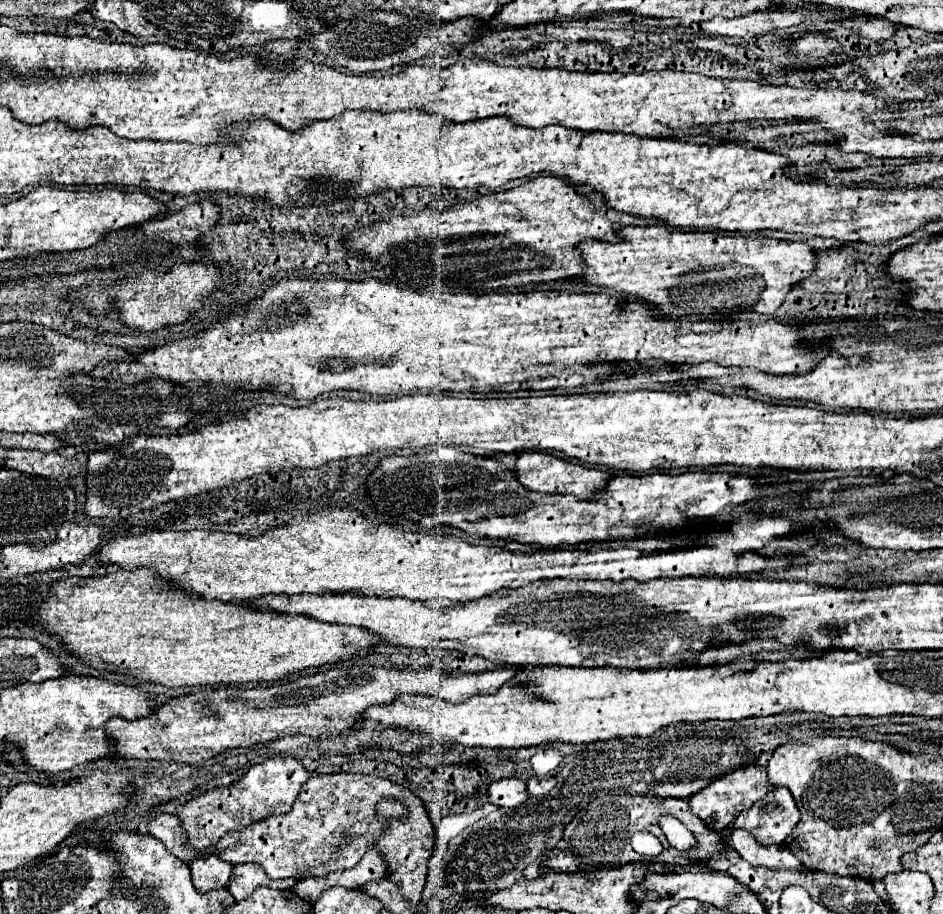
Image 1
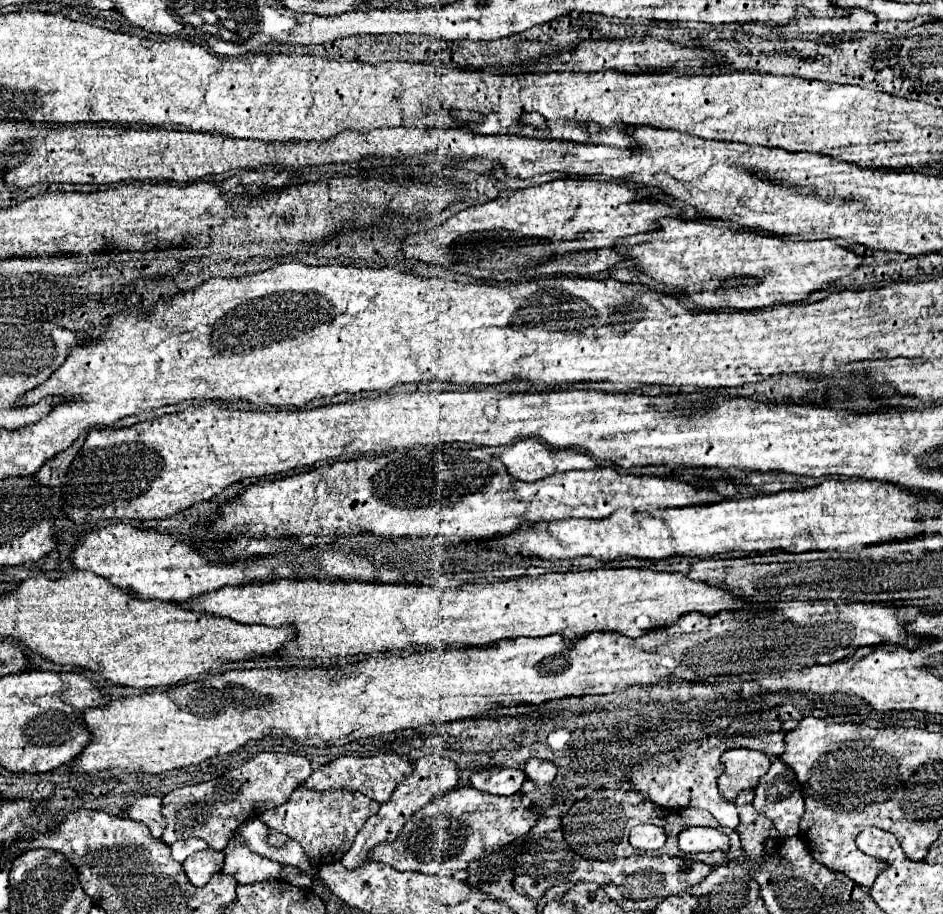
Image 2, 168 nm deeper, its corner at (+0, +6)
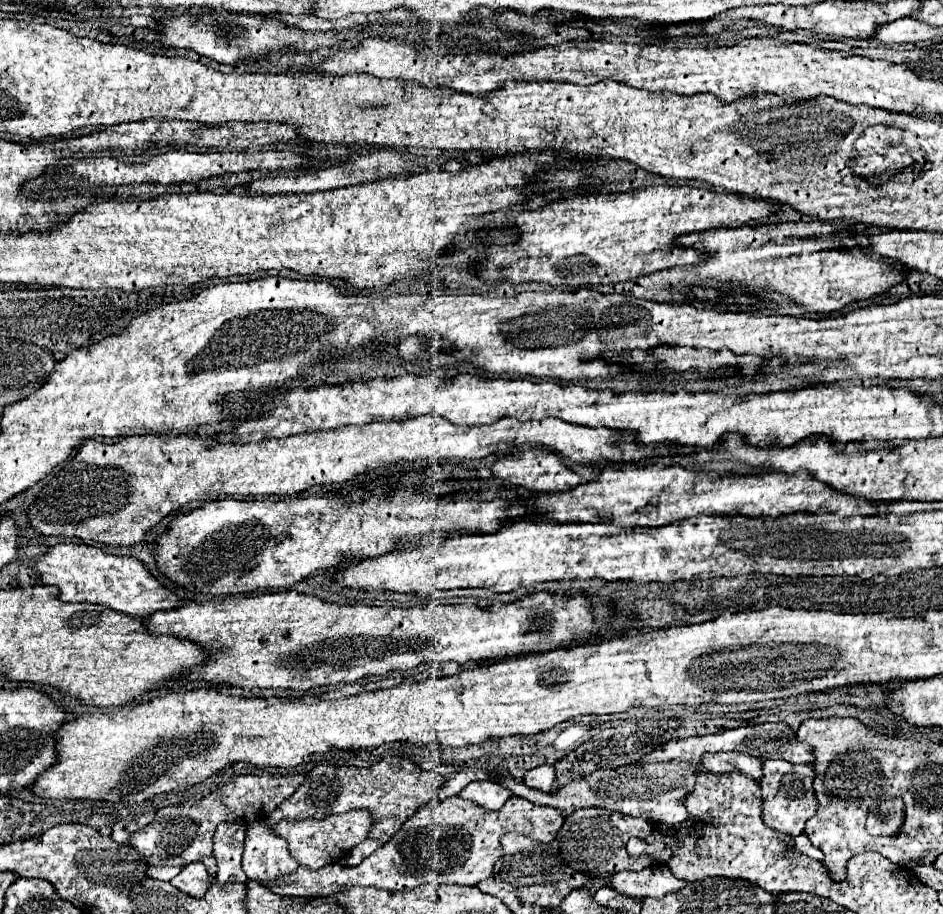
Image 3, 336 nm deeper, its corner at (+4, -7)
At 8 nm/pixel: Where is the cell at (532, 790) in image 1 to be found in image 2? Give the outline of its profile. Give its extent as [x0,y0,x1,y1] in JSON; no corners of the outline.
[524,758,556,786]

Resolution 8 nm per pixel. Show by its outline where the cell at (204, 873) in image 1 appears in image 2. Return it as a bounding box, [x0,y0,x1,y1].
[182,850,224,886]

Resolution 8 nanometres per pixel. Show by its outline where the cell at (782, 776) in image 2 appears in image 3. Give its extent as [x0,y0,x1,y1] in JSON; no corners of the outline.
[760,761,816,837]

